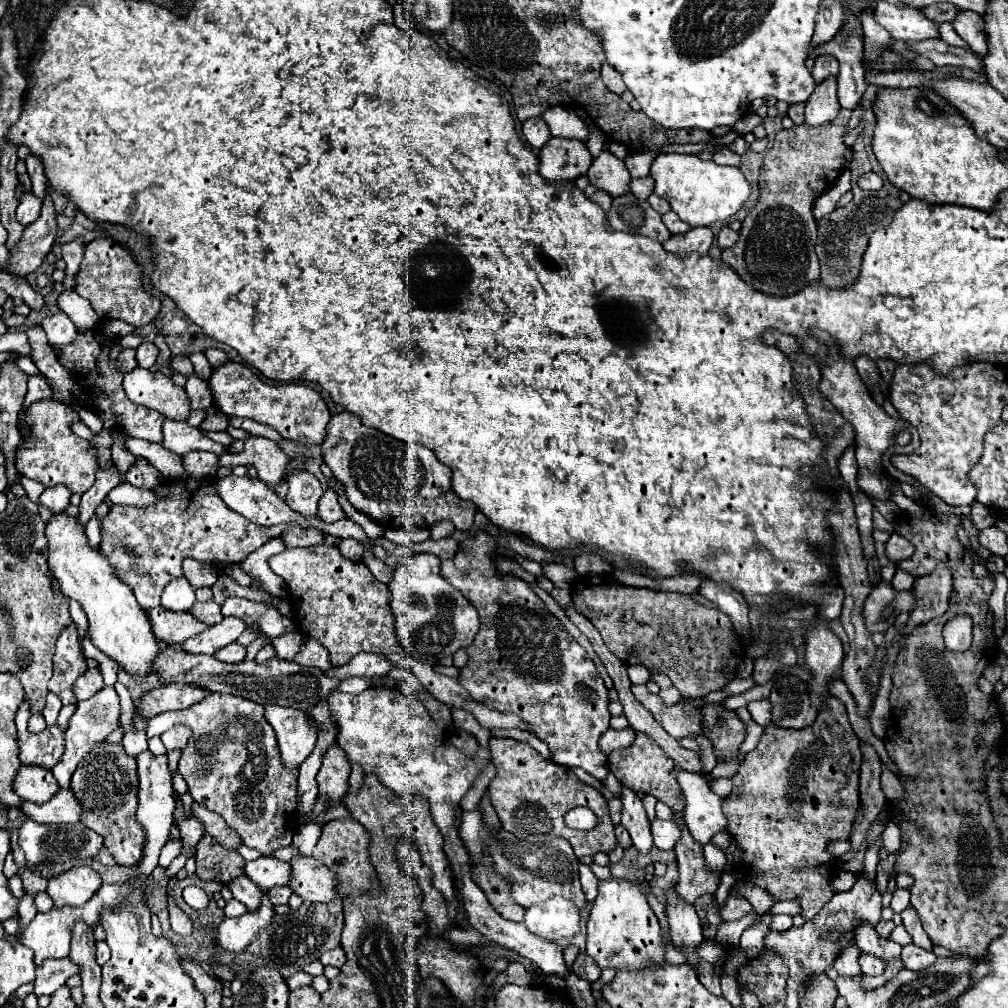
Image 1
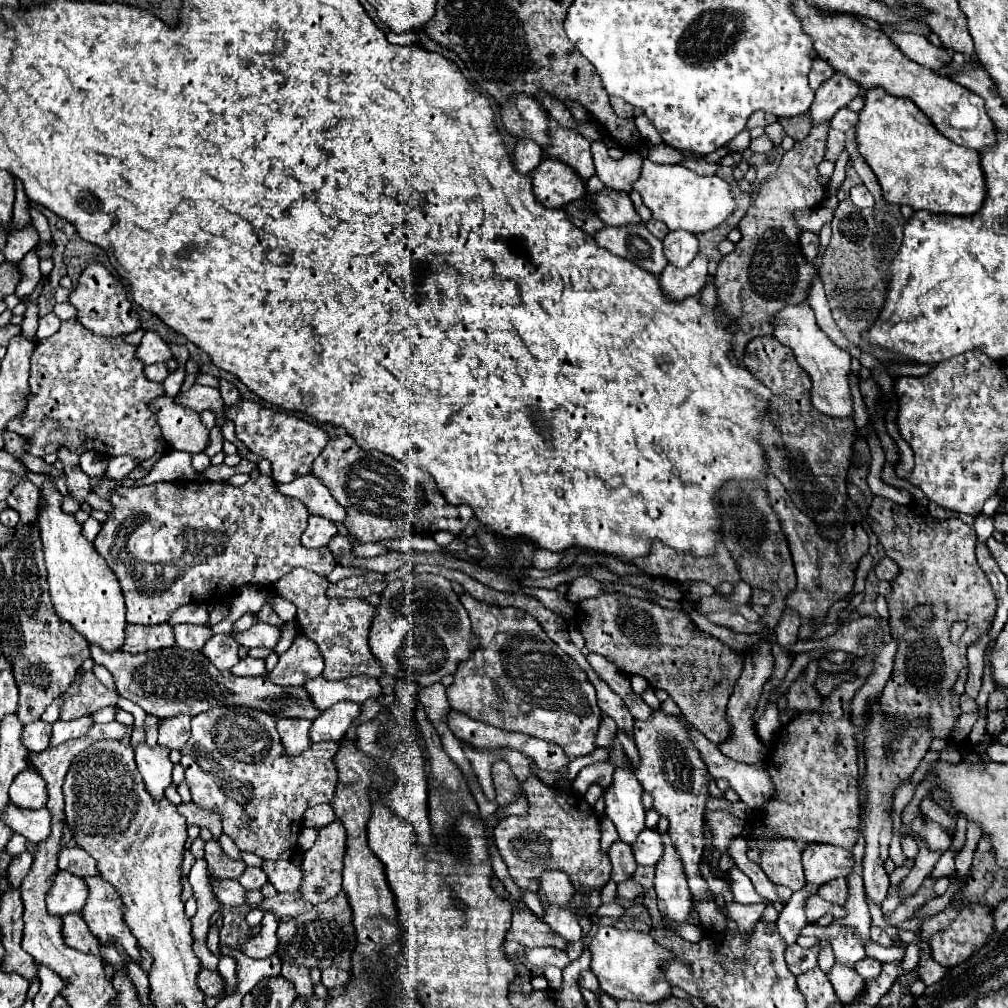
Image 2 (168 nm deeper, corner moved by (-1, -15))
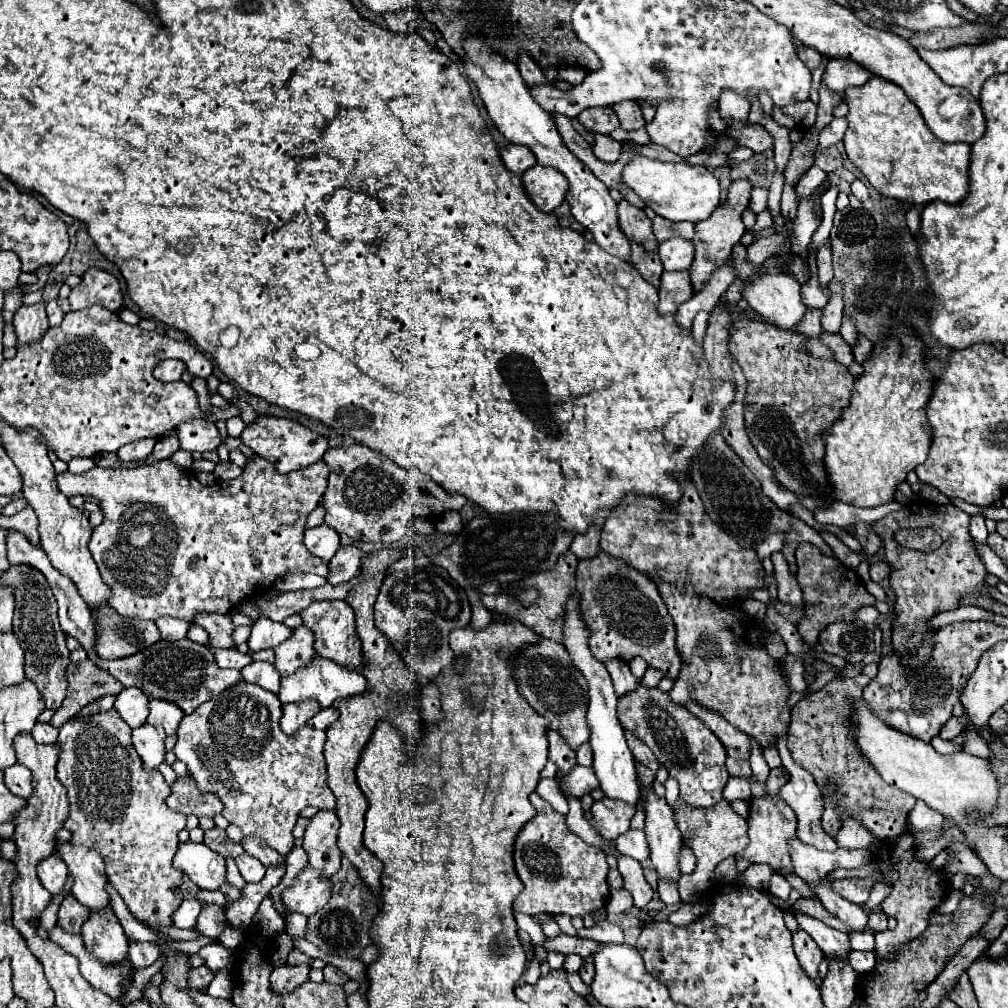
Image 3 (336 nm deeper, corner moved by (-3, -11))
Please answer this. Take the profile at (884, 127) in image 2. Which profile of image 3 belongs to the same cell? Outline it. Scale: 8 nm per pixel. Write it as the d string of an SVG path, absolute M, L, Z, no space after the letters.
M873 75L865 85L849 87L843 101L849 107L845 117L849 127L843 137L845 153L881 195L909 205L927 205L935 199L959 203L965 199L971 147L961 141L943 143L935 139L917 105L907 99L901 87Z

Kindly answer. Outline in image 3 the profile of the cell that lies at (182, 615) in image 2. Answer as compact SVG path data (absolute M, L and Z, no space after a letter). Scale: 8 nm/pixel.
M201 613L195 617L195 623L201 625L209 635L211 635L211 647L213 651L217 649L233 649L233 629L235 625L231 623L229 615L215 615L215 613Z

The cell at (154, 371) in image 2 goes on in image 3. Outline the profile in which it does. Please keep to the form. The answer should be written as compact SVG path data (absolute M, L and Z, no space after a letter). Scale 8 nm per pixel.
M165 359L153 369L153 377L157 381L179 381L185 371L185 363L179 359Z

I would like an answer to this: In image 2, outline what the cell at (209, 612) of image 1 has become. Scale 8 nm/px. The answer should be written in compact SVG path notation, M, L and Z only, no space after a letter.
M175 625L175 641L181 649L191 649L191 651L199 651L211 637L213 637L213 629L207 627L199 627L199 625Z

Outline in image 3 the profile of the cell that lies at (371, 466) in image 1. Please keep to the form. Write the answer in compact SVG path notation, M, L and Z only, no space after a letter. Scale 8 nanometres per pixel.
M363 445L329 449L323 459L331 467L329 487L321 501L325 507L325 525L355 541L391 545L409 535L409 519L413 515L437 519L447 511L461 511L467 501L459 493L451 495L441 489L429 475L403 469L395 461L389 461L385 455Z

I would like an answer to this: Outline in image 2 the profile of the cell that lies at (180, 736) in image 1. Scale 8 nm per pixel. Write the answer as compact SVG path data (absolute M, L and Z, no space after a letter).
M175 715L165 719L159 727L159 745L181 751L189 739L189 731L191 731L189 721L191 721L189 715Z

